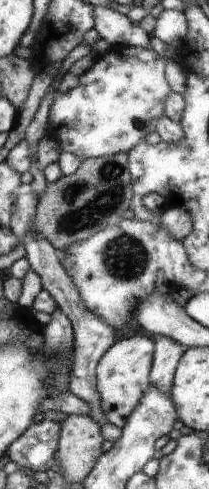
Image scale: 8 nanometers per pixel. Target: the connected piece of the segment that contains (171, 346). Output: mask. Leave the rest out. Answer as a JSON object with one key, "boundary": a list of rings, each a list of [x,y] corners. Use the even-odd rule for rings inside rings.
{"boundary":[[[154,335],[152,340],[156,344],[156,352],[153,354],[152,373],[149,375],[150,385],[170,395],[177,367],[186,348],[171,337],[163,335]]]}

